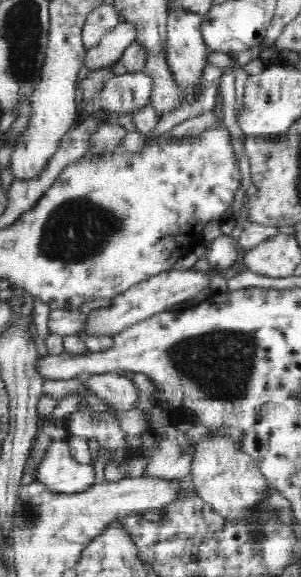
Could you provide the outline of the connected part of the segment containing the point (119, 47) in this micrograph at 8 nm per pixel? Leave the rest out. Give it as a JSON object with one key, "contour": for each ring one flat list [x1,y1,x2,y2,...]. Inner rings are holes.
{"contour":[[121,22,111,28,105,37,87,50,84,65,91,70,98,70,118,62,125,51,136,41,136,27,132,23]]}

